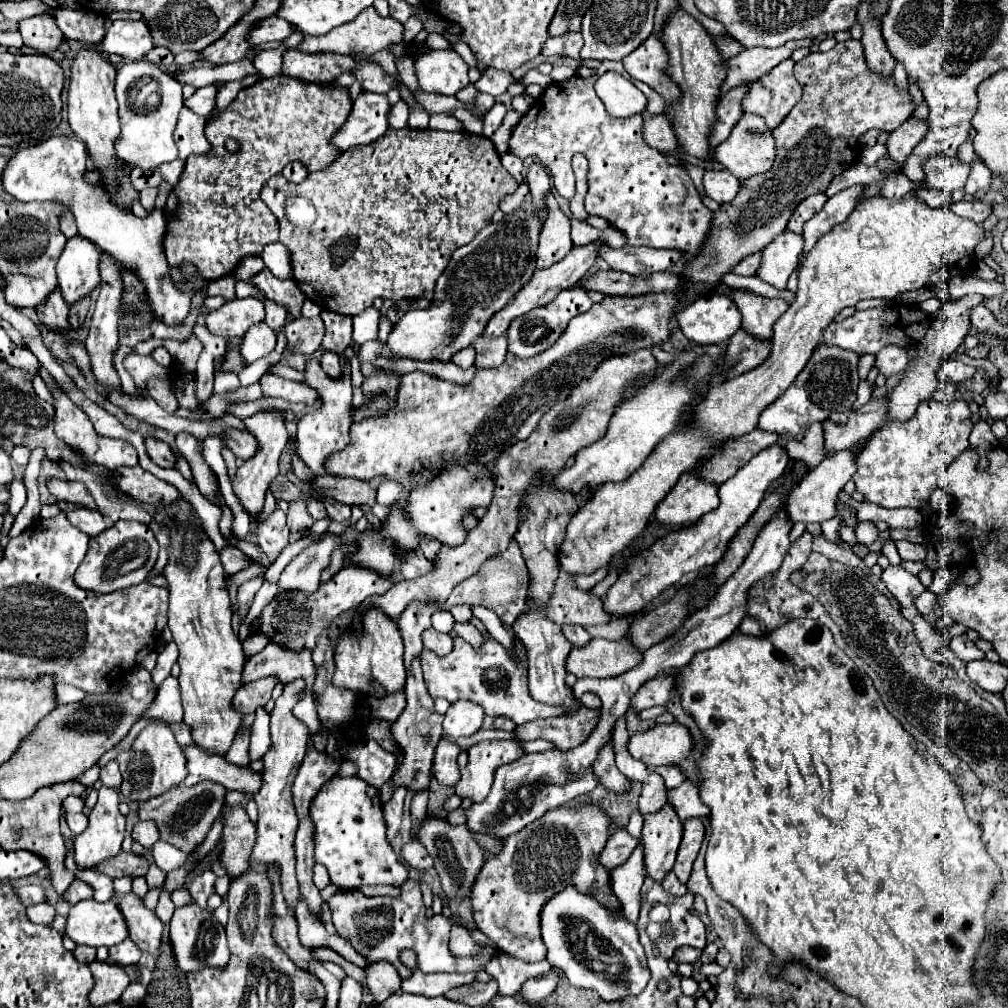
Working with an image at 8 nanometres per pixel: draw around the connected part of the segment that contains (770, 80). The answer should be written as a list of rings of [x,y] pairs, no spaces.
[[[793,59],[781,61],[771,73],[749,85],[743,97],[743,111],[765,119],[769,129],[775,129],[801,99],[801,85],[793,75]]]

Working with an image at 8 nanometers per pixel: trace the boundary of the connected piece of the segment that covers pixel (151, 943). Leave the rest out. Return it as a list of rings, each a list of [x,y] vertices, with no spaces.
[[[129,891],[127,895],[113,893],[113,897],[117,899],[117,907],[123,913],[133,943],[137,943],[141,951],[149,951],[153,957],[157,957],[163,923],[159,921],[155,911],[147,909],[143,897],[137,897],[133,891]]]

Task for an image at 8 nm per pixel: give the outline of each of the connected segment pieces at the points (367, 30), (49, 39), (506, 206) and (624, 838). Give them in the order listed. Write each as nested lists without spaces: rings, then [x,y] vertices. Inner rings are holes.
[[[367,7],[367,11],[361,11],[359,17],[351,23],[345,23],[343,27],[337,27],[333,31],[329,31],[327,35],[303,35],[303,41],[297,45],[299,51],[303,53],[341,53],[341,55],[349,55],[349,53],[361,53],[361,55],[373,55],[381,49],[387,49],[387,45],[391,43],[399,43],[403,37],[403,25],[391,17],[381,17],[375,7]]]
[[[35,15],[35,17],[23,19],[19,23],[19,33],[23,37],[23,43],[39,53],[57,51],[59,45],[65,41],[63,33],[59,31],[51,15]]]
[[[521,183],[515,193],[511,193],[507,199],[501,201],[501,211],[503,211],[503,213],[513,213],[513,211],[521,205],[521,201],[523,201],[523,197],[525,197],[527,193],[529,193],[527,183]]]
[[[615,829],[613,835],[611,835],[611,839],[607,841],[607,845],[605,845],[605,849],[603,849],[601,863],[603,863],[607,869],[615,869],[615,867],[623,865],[639,843],[641,843],[641,839],[631,837],[625,829]]]

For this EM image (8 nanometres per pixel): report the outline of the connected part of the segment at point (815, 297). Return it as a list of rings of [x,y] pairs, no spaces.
[[[913,195],[899,201],[885,197],[869,199],[829,235],[819,239],[817,247],[801,259],[799,289],[793,305],[779,317],[773,333],[773,347],[767,363],[709,389],[701,407],[695,409],[691,425],[665,437],[647,461],[623,483],[605,483],[587,501],[567,525],[565,539],[557,547],[557,561],[565,573],[591,575],[609,565],[611,557],[621,553],[651,521],[657,503],[677,483],[683,471],[707,459],[715,445],[737,439],[757,429],[761,411],[771,405],[803,371],[815,347],[821,343],[825,327],[845,307],[861,299],[895,299],[901,293],[931,285],[931,279],[943,267],[955,267],[955,275],[969,269],[975,259],[975,245],[983,239],[983,227],[971,219],[955,215],[949,207],[931,209]]]

